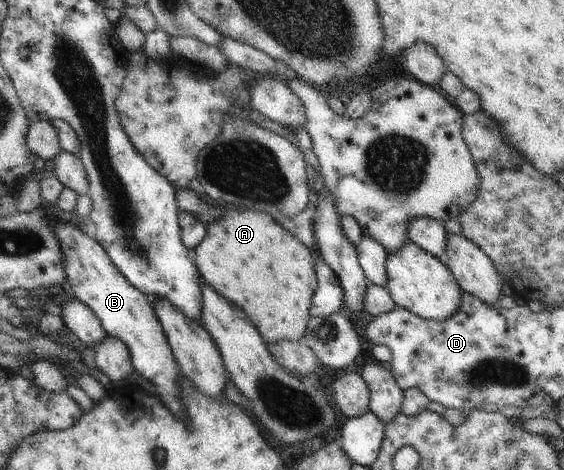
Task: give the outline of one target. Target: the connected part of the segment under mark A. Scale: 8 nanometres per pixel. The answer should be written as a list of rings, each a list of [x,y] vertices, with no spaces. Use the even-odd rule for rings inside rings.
[[[240,208],[226,209],[219,218],[207,225],[204,239],[195,247],[199,274],[206,284],[246,311],[266,344],[280,340],[300,341],[311,318],[309,309],[317,288],[312,253],[296,236],[276,222],[271,214]]]

